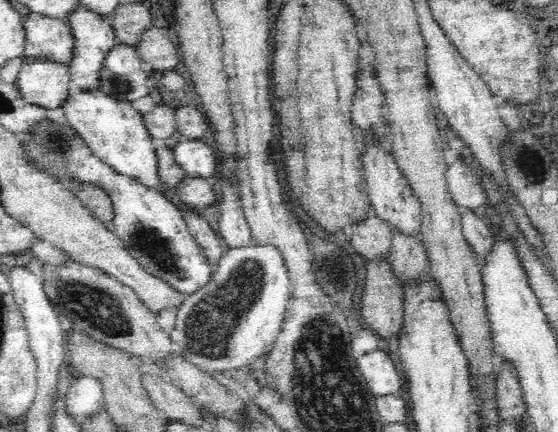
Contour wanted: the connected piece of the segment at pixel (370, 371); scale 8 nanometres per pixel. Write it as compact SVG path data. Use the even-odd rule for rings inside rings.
M375 351L357 358L358 368L366 376L369 390L375 397L401 395L401 375L395 361L386 351Z

